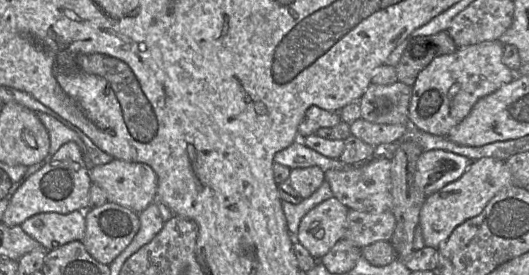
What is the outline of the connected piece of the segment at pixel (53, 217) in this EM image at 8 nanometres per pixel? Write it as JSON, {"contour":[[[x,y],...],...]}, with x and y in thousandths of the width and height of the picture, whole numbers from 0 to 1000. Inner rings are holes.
{"contour":[[[79,771],[55,789],[38,822],[47,847],[72,876],[79,902],[93,913],[136,876],[155,876],[161,771]]]}

